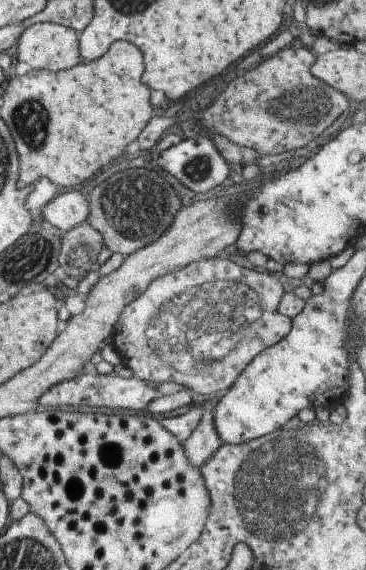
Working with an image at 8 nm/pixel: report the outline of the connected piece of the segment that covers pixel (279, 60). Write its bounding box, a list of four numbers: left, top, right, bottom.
[195,46,348,154]

